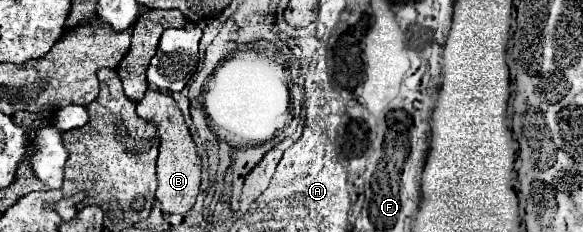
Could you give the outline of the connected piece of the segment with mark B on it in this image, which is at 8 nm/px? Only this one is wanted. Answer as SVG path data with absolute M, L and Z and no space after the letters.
M148 90L144 100L136 106L138 116L144 120L152 120L158 126L160 134L160 154L158 154L158 190L156 200L162 204L164 214L184 214L188 212L196 196L200 192L200 178L202 178L202 160L196 150L196 142L184 122L184 116L176 104L176 100L160 90Z

